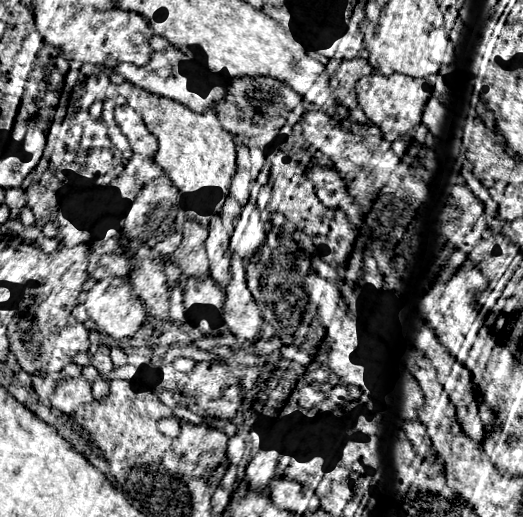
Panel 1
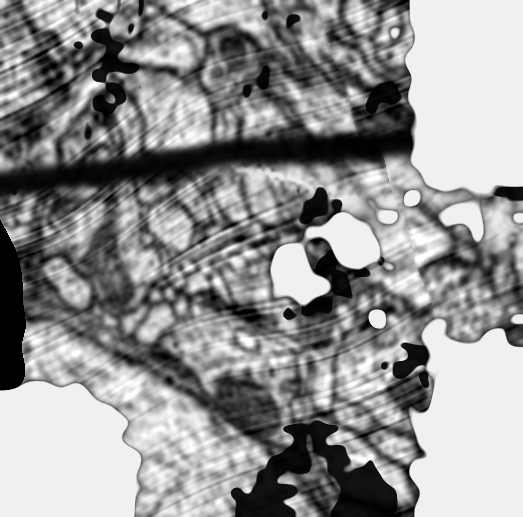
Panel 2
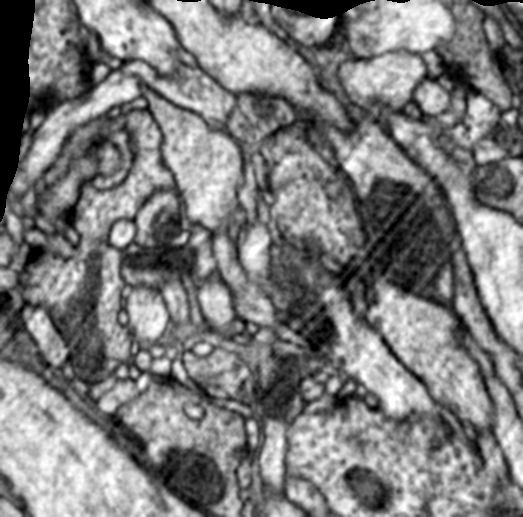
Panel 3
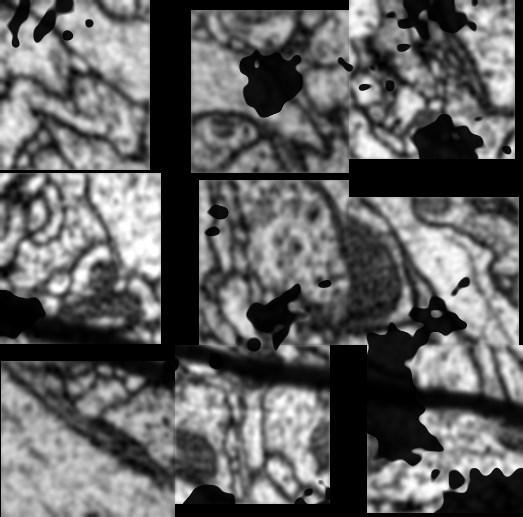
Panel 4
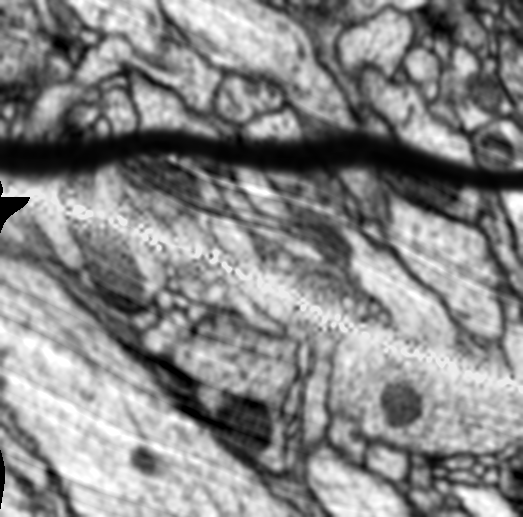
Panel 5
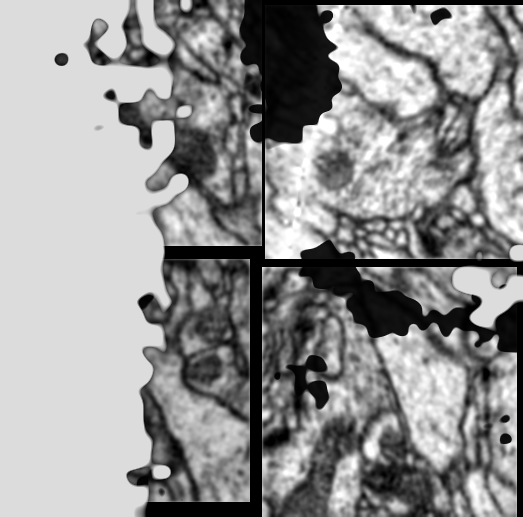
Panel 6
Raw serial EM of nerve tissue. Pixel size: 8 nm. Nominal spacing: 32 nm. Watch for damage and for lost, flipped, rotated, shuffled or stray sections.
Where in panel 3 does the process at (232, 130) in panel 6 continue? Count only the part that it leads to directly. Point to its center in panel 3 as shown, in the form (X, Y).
(244, 473)

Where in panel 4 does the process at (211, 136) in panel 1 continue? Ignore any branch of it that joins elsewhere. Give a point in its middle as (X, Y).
(137, 200)

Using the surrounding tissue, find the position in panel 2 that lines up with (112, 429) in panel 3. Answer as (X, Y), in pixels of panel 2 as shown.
(159, 362)

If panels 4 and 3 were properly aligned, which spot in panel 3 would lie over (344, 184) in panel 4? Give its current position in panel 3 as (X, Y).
(368, 169)

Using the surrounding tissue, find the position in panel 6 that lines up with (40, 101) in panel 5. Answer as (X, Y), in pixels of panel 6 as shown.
(278, 309)

